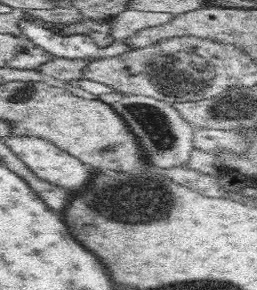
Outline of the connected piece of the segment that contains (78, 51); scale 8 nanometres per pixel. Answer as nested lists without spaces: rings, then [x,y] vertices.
[[[20,17],[17,28],[22,36],[26,36],[37,47],[50,53],[53,57],[65,59],[90,59],[116,58],[128,53],[133,53],[135,48],[130,44],[114,44],[106,48],[98,48],[91,35],[77,33],[74,35],[61,35],[50,28],[40,27]]]

